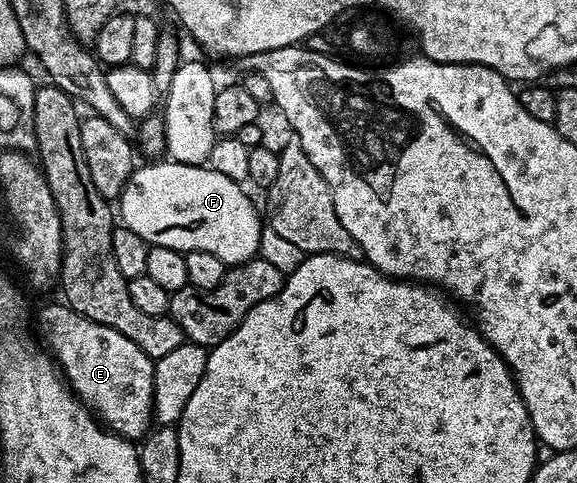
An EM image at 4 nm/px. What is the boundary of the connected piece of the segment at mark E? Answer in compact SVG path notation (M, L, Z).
M59 302L40 312L39 334L67 385L112 434L132 440L146 438L155 412L155 359L141 352L129 336L121 336L121 332L105 328L105 324L97 324Z

